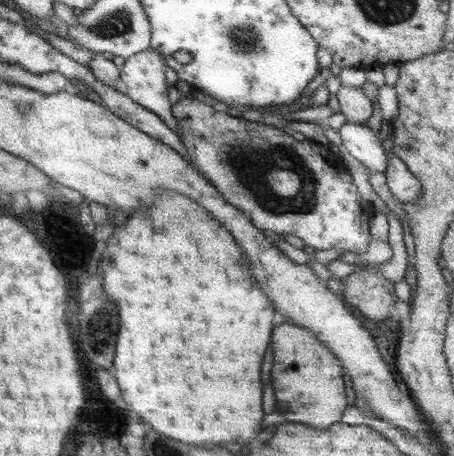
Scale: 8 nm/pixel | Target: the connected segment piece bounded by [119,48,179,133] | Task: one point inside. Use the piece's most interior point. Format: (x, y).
(143, 73)

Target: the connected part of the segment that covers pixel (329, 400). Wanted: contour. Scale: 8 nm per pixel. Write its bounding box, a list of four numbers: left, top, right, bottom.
[270,320,350,430]

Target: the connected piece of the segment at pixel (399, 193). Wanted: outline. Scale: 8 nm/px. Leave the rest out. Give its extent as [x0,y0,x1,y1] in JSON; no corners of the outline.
[383,152,422,204]

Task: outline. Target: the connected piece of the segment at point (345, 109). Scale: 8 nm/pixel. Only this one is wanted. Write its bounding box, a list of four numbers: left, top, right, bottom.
[337,85,374,125]

